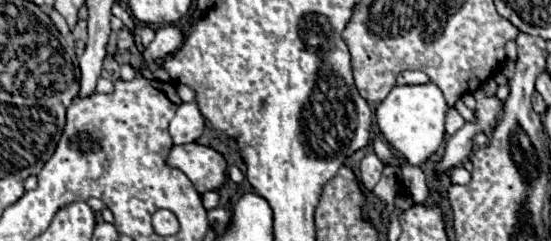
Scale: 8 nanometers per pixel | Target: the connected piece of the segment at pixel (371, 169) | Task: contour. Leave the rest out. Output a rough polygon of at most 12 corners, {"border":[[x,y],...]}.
{"border":[[379,157],[361,161],[361,183],[367,191],[375,187],[385,165]]}

